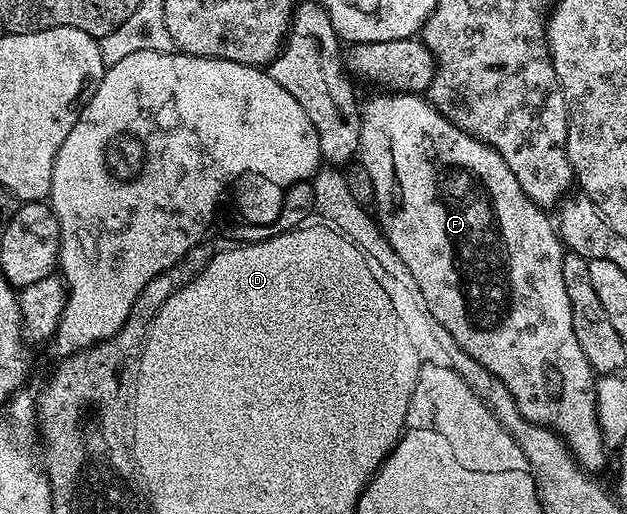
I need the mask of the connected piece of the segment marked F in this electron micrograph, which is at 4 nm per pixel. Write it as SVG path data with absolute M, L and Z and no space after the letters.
M383 92L387 94L375 94L368 102L364 101L361 106L361 136L359 137L358 161L369 172L369 180L373 180L373 192L375 193L374 213L377 215L377 225L383 232L383 237L391 246L393 252L413 272L417 280L417 288L421 288L421 296L425 296L425 304L429 304L429 312L441 324L453 340L477 364L489 368L505 388L517 400L517 408L521 408L521 416L538 426L547 426L555 431L564 442L567 443L568 450L575 457L575 463L588 474L598 475L598 470L607 462L609 447L603 441L603 429L599 426L599 401L595 395L595 384L597 375L595 370L585 360L585 352L581 352L581 344L577 344L577 336L573 332L573 308L569 308L569 295L565 293L565 280L561 277L561 264L565 247L557 233L557 226L554 221L546 218L544 207L533 204L529 196L517 184L517 176L509 172L509 164L501 160L501 156L496 150L489 148L484 142L477 141L473 136L469 136L461 128L449 121L437 108L431 105L426 97L415 92Z

